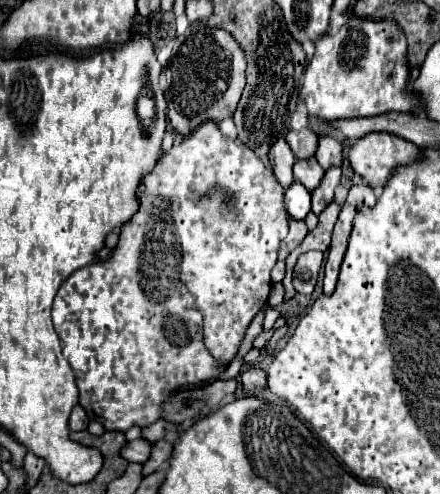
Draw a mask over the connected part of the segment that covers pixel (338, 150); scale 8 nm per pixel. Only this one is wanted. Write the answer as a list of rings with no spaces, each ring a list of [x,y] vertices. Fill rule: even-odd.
[[[318,137],[318,149],[314,153],[316,161],[320,161],[320,165],[324,169],[336,165],[340,167],[342,165],[342,145],[332,139],[332,137]]]

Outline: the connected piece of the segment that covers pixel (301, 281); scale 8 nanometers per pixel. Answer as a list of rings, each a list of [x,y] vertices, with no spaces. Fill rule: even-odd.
[[[308,251],[298,257],[298,263],[294,267],[294,289],[298,293],[312,293],[314,285],[318,281],[318,273],[322,267],[322,253],[320,251]]]

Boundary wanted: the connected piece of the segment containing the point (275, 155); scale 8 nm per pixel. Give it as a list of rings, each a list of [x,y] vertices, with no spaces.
[[[278,139],[274,143],[274,147],[270,149],[270,165],[284,189],[288,189],[294,181],[294,175],[292,175],[294,161],[296,161],[296,157],[294,157],[290,145],[286,143],[286,139]]]

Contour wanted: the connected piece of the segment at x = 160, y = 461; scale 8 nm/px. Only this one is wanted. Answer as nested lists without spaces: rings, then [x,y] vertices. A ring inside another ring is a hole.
[[[168,441],[154,443],[152,451],[150,451],[150,459],[146,463],[142,463],[142,475],[146,477],[146,475],[162,469],[166,465],[170,453],[172,453],[172,443],[168,443]]]

